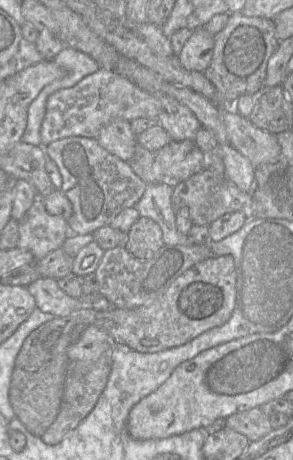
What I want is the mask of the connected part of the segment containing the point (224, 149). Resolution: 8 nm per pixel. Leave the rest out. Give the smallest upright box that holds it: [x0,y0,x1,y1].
[219,144,256,194]

